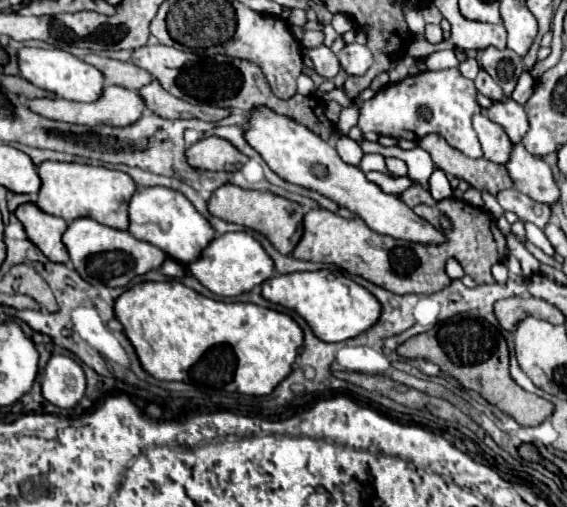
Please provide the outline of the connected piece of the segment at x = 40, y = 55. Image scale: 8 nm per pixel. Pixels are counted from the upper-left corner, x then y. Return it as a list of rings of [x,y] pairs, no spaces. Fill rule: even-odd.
[[[20,48],[16,58],[20,64],[20,76],[22,78],[36,84],[38,88],[54,92],[60,98],[78,100],[78,102],[94,102],[102,94],[102,88],[104,88],[102,72],[98,72],[94,66],[86,64],[84,60],[72,56],[64,50],[58,50],[58,48],[50,48],[50,50]]]

